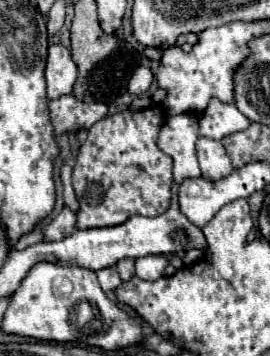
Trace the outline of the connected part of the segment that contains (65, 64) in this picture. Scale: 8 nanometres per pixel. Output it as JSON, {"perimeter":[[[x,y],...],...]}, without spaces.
{"perimeter":[[[50,45],[48,61],[46,61],[46,83],[48,83],[48,99],[58,99],[62,95],[72,93],[76,83],[78,67],[70,55],[70,49],[64,45]]]}

